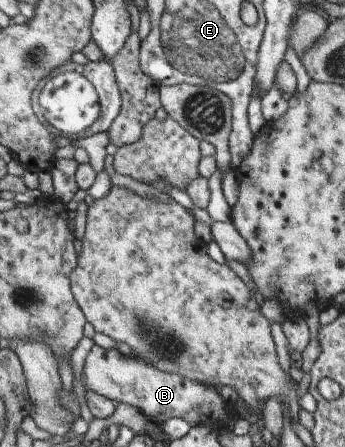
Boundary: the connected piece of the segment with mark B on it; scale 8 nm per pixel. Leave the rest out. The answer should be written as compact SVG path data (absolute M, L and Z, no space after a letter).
M95 344L90 353L86 357L86 363L84 365L84 389L85 391L94 391L119 403L128 403L133 407L138 407L145 417L162 427L170 418L182 418L190 427L196 427L197 425L210 425L217 429L226 426L226 421L232 419L235 421L238 419L236 412L236 406L230 402L224 401L220 395L220 389L216 387L208 387L208 385L202 385L198 381L192 381L192 379L186 379L182 377L180 373L168 373L168 371L160 371L148 363L144 363L146 359L140 359L132 354L128 357L122 355L116 348L105 349Z

